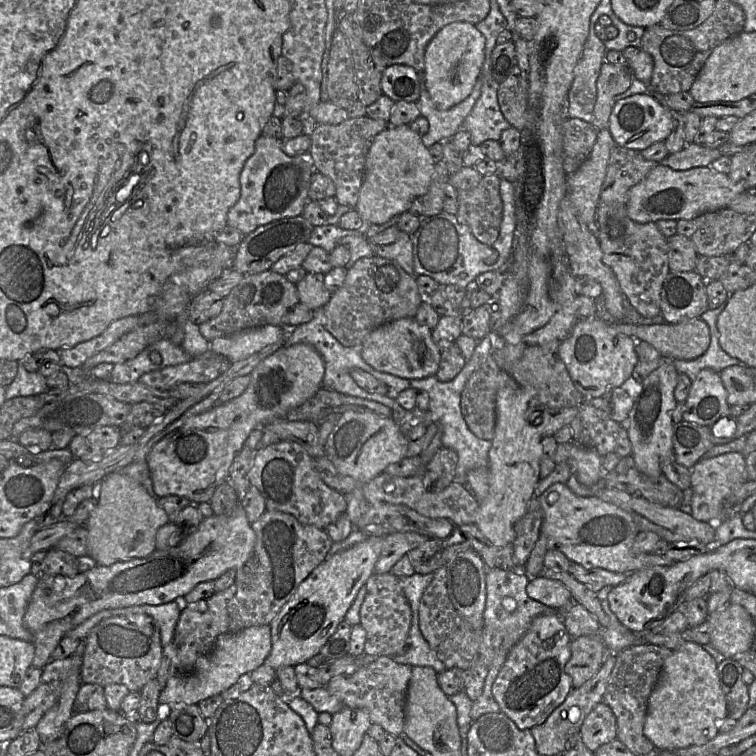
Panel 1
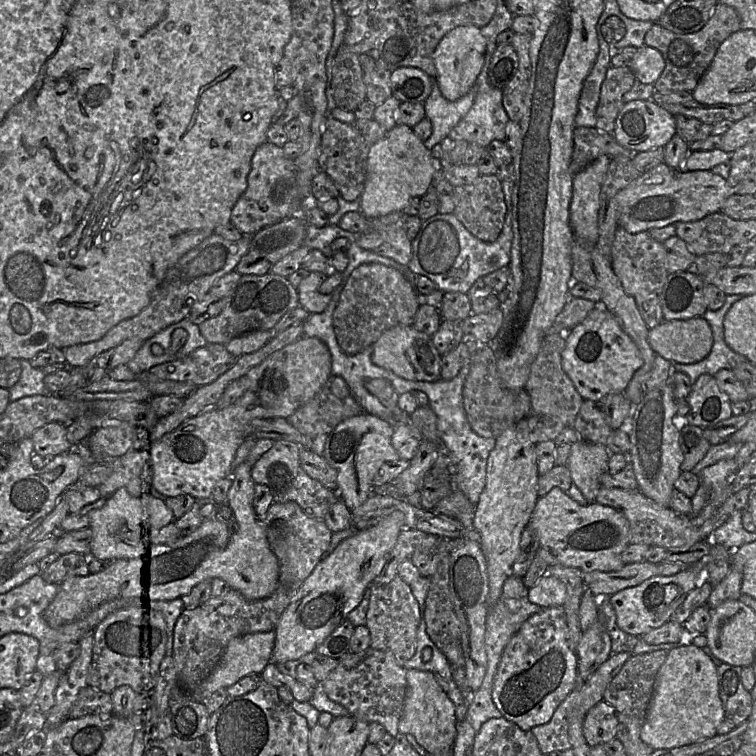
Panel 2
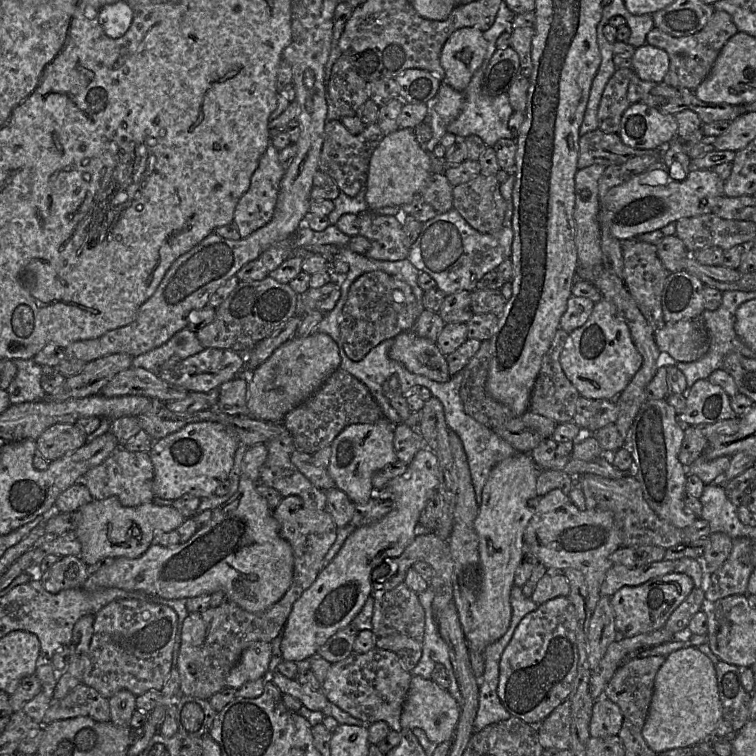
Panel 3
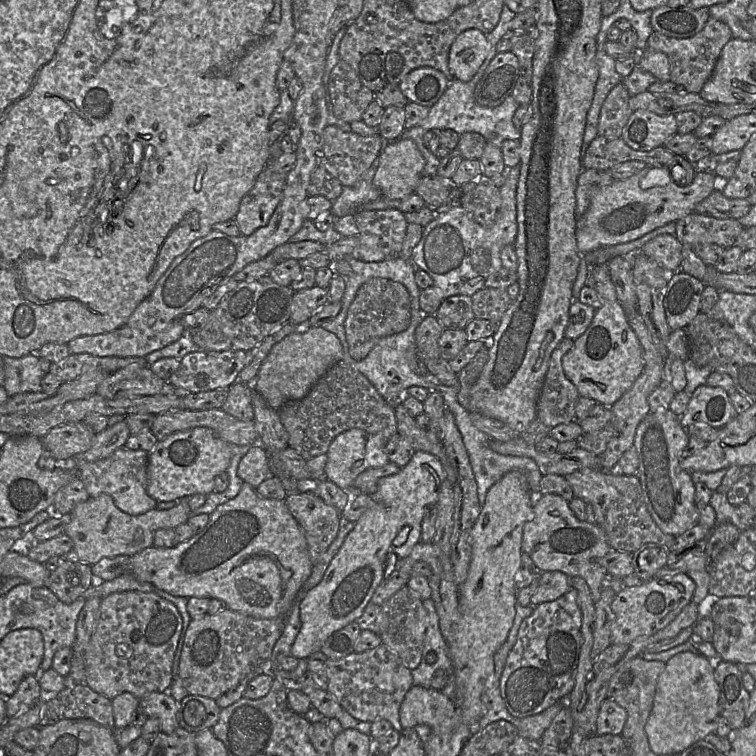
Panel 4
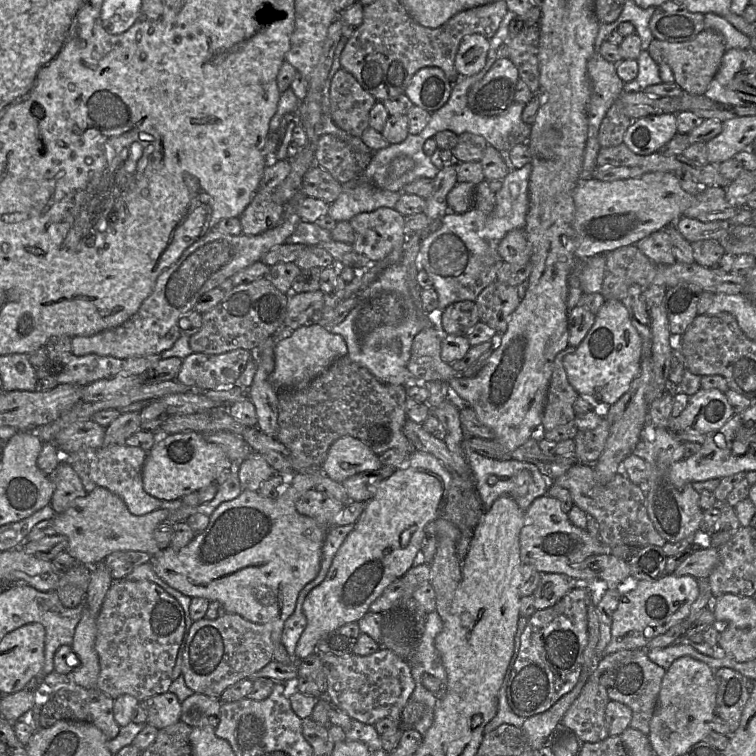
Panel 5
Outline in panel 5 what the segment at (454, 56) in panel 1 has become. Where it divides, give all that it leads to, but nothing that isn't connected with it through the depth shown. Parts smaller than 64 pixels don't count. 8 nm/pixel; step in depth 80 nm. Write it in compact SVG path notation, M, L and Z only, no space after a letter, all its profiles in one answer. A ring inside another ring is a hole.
M480 34L463 38L455 58L455 68L459 75L472 76L479 73L486 64L489 40Z

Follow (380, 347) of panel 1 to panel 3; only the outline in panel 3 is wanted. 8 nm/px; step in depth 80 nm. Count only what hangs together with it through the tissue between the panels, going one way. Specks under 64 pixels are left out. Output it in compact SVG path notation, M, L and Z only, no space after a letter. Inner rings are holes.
M413 330L403 331L393 340L389 350L391 359L400 362L412 373L440 383L449 381L448 363L436 342L418 336Z

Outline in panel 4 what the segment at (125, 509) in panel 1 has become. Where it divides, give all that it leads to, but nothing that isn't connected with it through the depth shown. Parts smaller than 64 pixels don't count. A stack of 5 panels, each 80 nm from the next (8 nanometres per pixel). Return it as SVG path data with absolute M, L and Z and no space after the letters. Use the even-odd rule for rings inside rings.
M106 494L89 497L88 500L77 504L71 511L71 520L65 528L73 541L73 556L90 566L104 557L118 555L133 556L144 549L153 546L154 533L161 528L176 528L187 522L191 509L187 500L182 499L171 509L157 507L140 515L130 515L117 507L114 499Z

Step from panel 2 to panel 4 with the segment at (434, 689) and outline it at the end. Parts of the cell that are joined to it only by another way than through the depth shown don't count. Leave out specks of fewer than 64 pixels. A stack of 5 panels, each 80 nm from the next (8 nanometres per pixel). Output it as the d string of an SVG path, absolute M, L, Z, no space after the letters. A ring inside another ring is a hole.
M413 685L400 705L400 724L403 729L424 724L433 730L454 711L453 701L441 691Z

